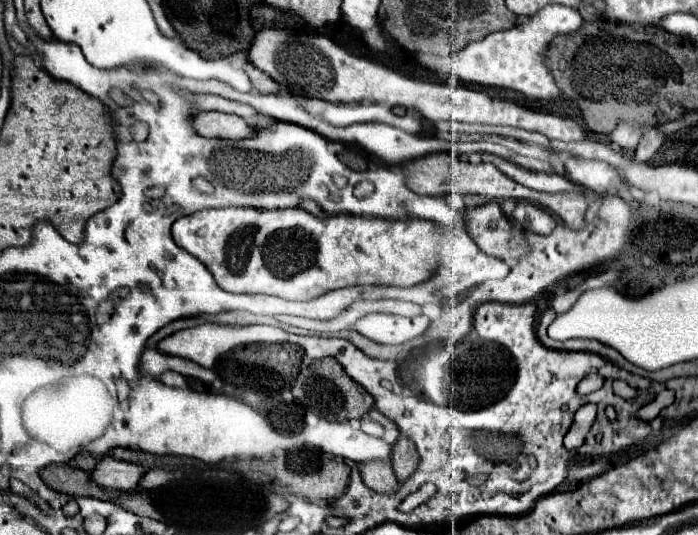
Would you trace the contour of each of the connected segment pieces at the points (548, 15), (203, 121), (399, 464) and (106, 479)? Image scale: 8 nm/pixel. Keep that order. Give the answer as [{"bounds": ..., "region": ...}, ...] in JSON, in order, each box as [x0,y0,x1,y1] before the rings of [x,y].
[{"bounds":[417,4,583,100],"region":[[[549,4],[549,6],[541,8],[541,12],[533,14],[525,24],[517,24],[513,28],[487,34],[483,40],[467,44],[457,54],[451,54],[451,56],[417,54],[417,60],[435,72],[455,74],[463,82],[501,86],[501,88],[511,88],[511,90],[523,92],[529,98],[553,100],[559,96],[559,88],[555,86],[551,70],[545,64],[545,54],[555,36],[571,34],[581,24],[583,24],[583,18],[575,8]]]},{"bounds":[193,112,253,138],"region":[[[197,112],[193,116],[193,128],[205,138],[247,138],[253,136],[253,128],[245,124],[239,116],[229,116],[223,112]]]},{"bounds":[391,434,419,482],"region":[[[401,434],[397,444],[393,446],[393,454],[391,454],[391,462],[393,462],[393,470],[399,482],[405,482],[419,466],[419,454],[415,444]]]},{"bounds":[91,456,145,492],"region":[[[105,456],[103,460],[97,462],[95,470],[91,472],[91,480],[105,490],[135,492],[143,474],[145,474],[145,470],[139,464],[121,462],[111,456]]]}]

